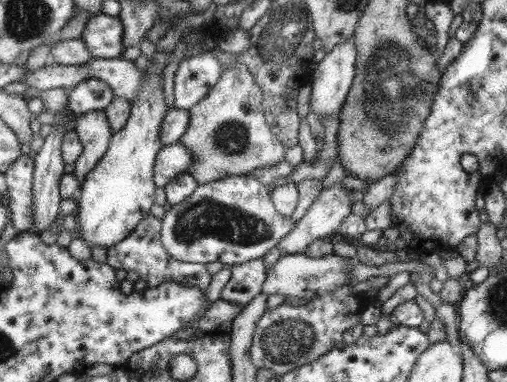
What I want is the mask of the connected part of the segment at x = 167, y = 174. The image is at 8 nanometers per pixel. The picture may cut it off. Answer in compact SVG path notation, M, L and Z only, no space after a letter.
M180 142L161 146L154 160L155 189L163 189L177 174L187 173L190 162L189 151Z

